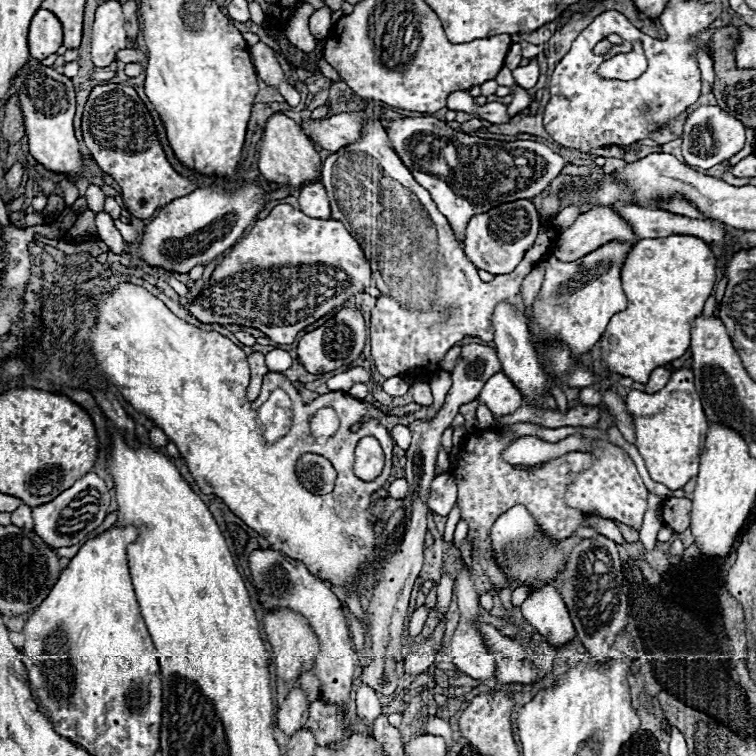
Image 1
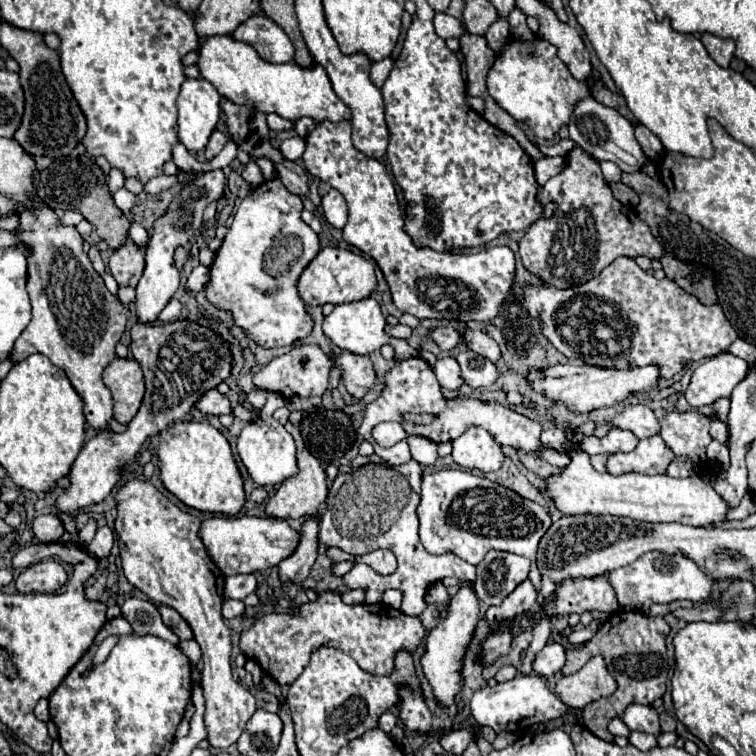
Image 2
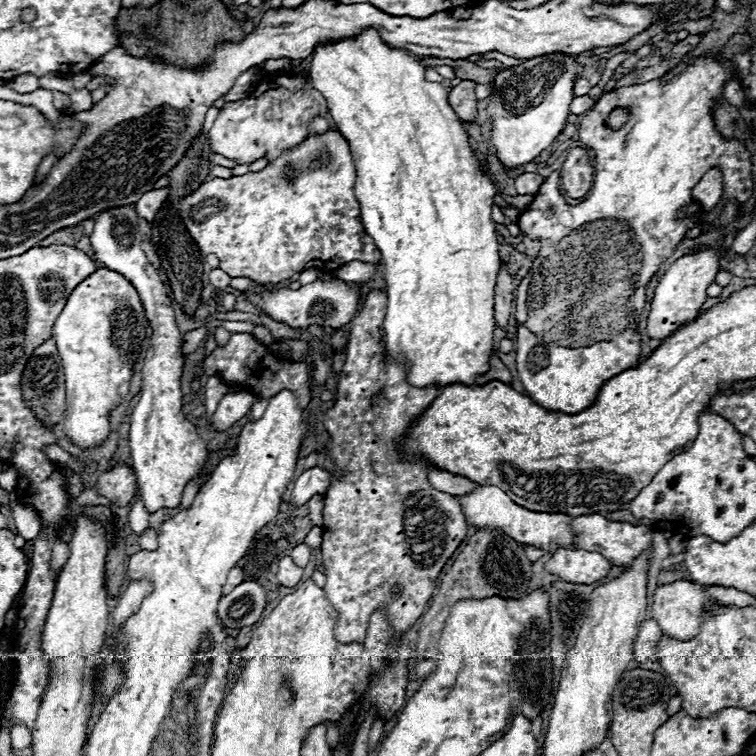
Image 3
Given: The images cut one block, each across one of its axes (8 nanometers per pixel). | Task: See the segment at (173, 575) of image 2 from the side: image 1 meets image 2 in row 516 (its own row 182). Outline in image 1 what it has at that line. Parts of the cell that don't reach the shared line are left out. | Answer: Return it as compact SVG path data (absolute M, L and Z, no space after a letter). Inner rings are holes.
M124 84L96 86L88 96L82 116L86 148L90 150L96 164L118 182L128 212L140 220L150 218L174 198L186 196L198 188L196 178L178 174L168 162L152 120L152 114L136 90Z

